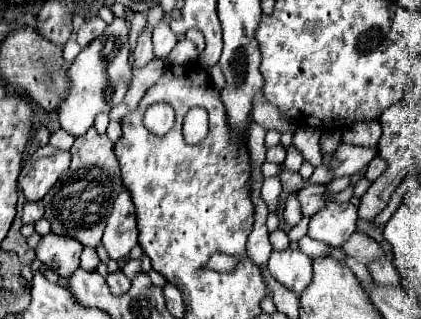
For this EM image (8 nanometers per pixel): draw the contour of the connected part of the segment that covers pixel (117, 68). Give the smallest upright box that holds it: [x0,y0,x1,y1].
[59,17,131,137]

